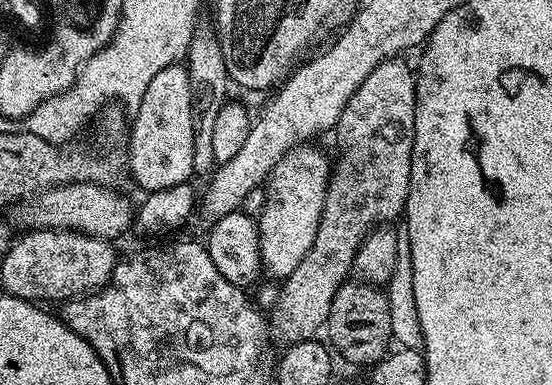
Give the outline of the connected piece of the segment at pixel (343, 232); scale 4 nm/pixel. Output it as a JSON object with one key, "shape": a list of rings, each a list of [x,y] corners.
{"shape":[[[394,57],[391,59],[384,59],[378,67],[371,69],[371,73],[367,73],[367,81],[363,81],[363,85],[359,85],[359,89],[355,89],[355,93],[351,97],[351,101],[347,101],[347,105],[343,109],[343,113],[339,117],[337,126],[335,128],[335,136],[337,135],[337,159],[335,155],[335,162],[331,167],[331,174],[329,176],[329,184],[325,190],[325,200],[323,201],[323,213],[319,217],[319,229],[315,233],[315,241],[311,245],[311,249],[307,249],[307,257],[303,257],[303,261],[299,261],[299,265],[295,265],[295,269],[286,277],[280,284],[281,292],[277,295],[277,304],[273,307],[273,323],[271,319],[271,331],[282,339],[282,344],[288,345],[290,343],[302,343],[308,339],[314,338],[326,326],[328,321],[328,314],[331,311],[331,303],[335,299],[338,290],[350,278],[353,270],[353,262],[357,256],[357,251],[363,245],[369,232],[377,225],[389,225],[394,221],[392,219],[400,220],[405,213],[405,202],[409,196],[409,186],[411,185],[411,157],[413,156],[413,134],[415,133],[415,109],[417,108],[417,76],[412,66],[408,67],[404,63],[404,58]]]}

